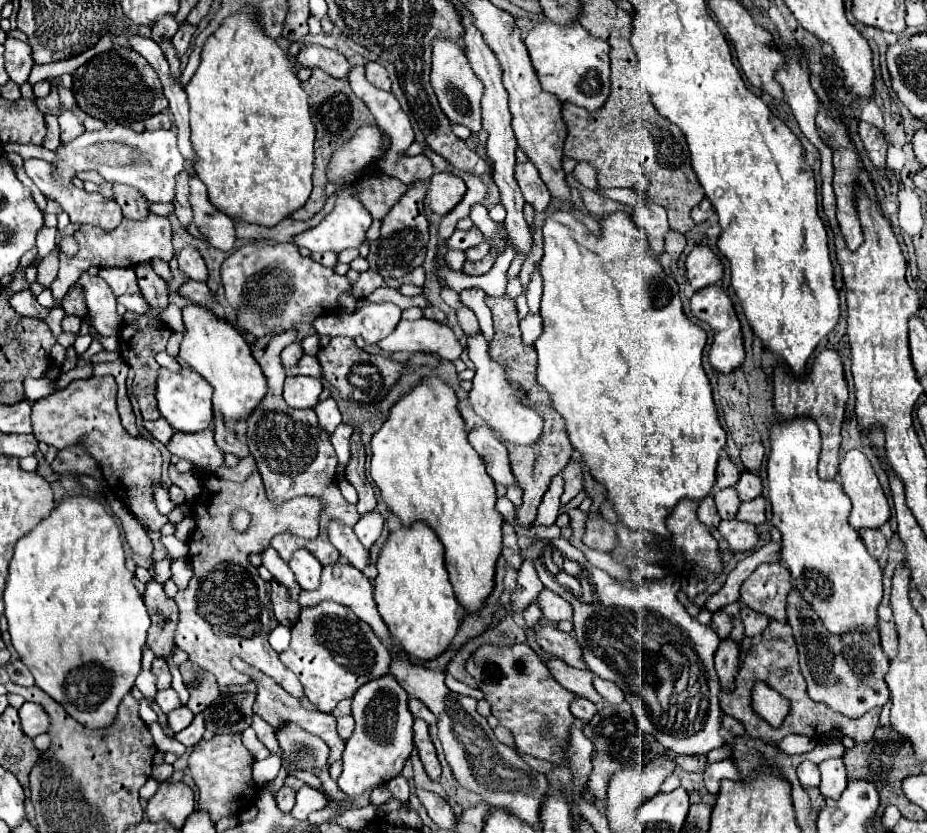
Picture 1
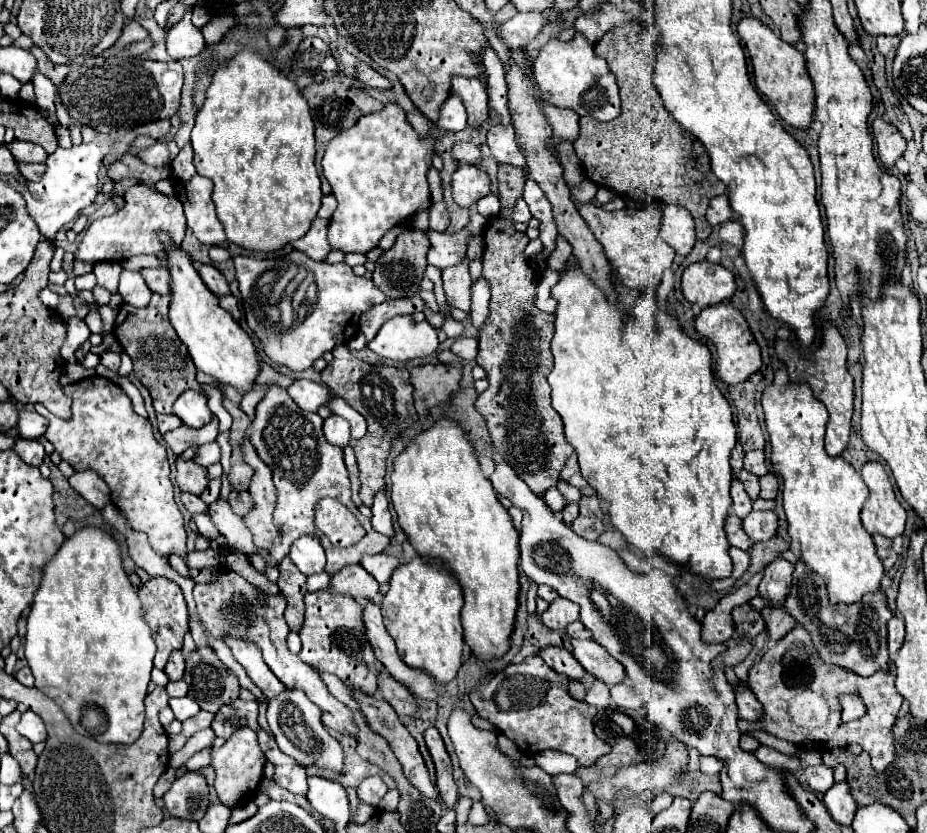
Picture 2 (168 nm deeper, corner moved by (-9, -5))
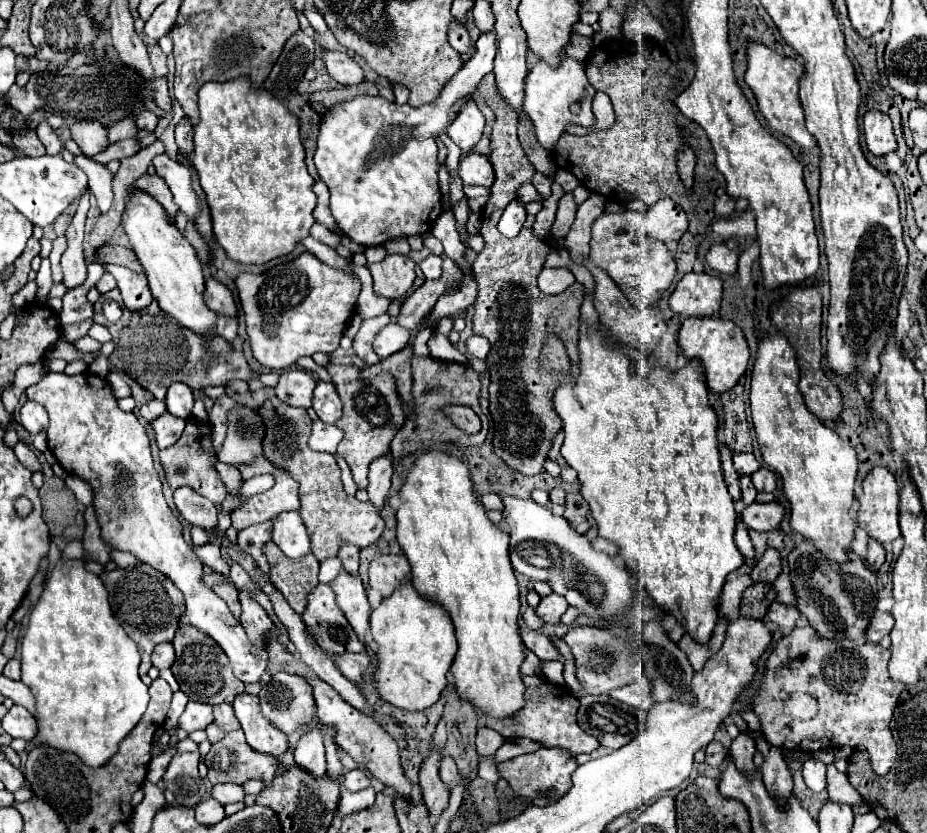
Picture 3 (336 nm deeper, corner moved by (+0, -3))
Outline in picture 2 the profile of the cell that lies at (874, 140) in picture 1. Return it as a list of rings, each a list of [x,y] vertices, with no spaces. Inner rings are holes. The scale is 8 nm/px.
[[[875,118],[871,128],[873,128],[873,138],[877,140],[877,152],[879,152],[881,164],[885,168],[893,168],[897,158],[905,152],[903,136],[899,134],[899,130],[893,124],[889,124],[881,118]]]

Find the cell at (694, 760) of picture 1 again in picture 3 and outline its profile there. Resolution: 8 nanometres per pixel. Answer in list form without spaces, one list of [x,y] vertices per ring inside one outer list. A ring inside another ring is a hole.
[[[712,740],[708,746],[706,746],[706,764],[714,766],[714,768],[720,768],[728,758],[728,750],[722,742],[718,740]]]

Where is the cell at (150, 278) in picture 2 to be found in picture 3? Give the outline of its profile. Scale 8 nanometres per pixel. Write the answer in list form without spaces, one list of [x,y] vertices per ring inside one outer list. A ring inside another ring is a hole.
[[[106,244],[98,250],[98,254],[102,256],[102,260],[106,264],[118,264],[118,266],[126,266],[134,272],[142,272],[142,266],[140,266],[138,258],[134,258],[134,252],[130,252],[130,248],[126,248],[126,246]]]

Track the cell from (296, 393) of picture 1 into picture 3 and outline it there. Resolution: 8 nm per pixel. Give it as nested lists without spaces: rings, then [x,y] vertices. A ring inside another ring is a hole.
[[[292,370],[292,372],[284,372],[280,376],[280,382],[276,384],[274,390],[282,402],[286,402],[290,406],[310,408],[314,388],[316,388],[316,380],[308,372]]]

